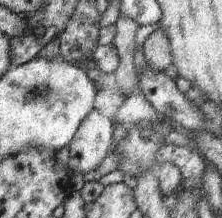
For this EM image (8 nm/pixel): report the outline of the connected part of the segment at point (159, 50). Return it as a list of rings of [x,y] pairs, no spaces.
[[[160,29],[154,30],[143,43],[144,57],[147,65],[154,71],[160,71],[172,79],[179,77],[172,53],[170,53],[169,39]]]

